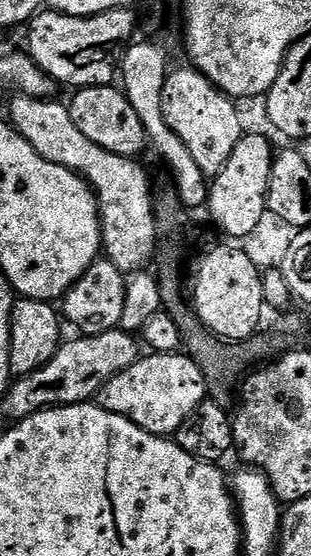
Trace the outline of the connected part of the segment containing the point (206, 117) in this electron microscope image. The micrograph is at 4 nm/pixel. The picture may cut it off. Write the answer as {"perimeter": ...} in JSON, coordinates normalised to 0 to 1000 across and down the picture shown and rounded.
{"perimeter":[[[595,122],[598,126],[550,124],[534,140],[524,158],[524,205],[527,216],[553,230],[566,243],[579,245],[579,254],[605,266],[608,279],[630,291],[633,300],[653,311],[666,324],[682,324],[720,300],[733,295],[733,288],[746,281],[746,273],[759,266],[759,259],[772,259],[772,252],[785,246],[785,232],[778,234],[778,212],[765,207],[756,178],[746,178],[720,167],[707,158],[695,158],[678,151],[656,135],[621,122]]]}

